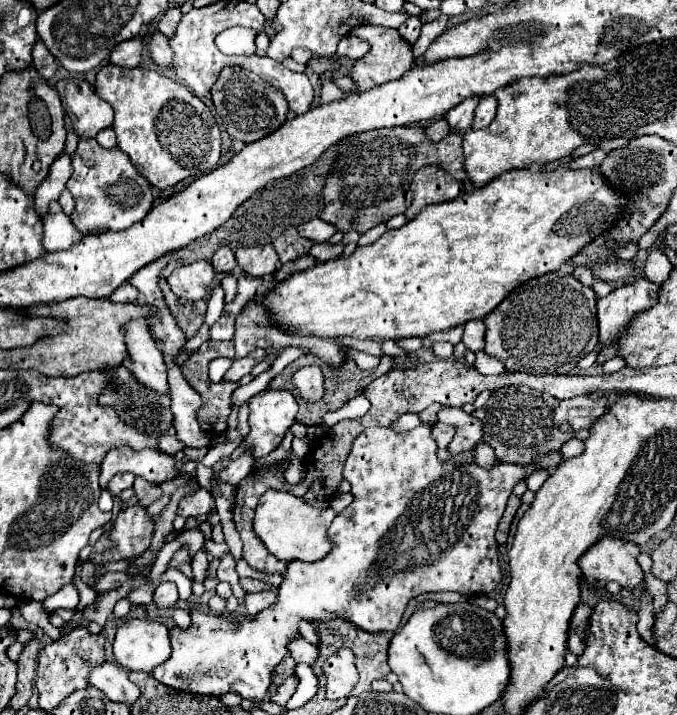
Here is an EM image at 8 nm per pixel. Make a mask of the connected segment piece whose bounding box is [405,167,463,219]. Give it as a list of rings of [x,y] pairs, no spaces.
[[[423,167],[413,177],[413,203],[405,211],[407,219],[413,219],[423,207],[437,205],[445,201],[457,199],[463,191],[463,183],[453,179],[451,175],[445,175],[439,167]]]

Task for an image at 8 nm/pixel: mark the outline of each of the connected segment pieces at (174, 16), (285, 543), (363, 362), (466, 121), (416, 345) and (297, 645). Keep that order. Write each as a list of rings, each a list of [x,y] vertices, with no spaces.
[[[171,7],[171,9],[165,11],[165,15],[161,17],[161,21],[159,21],[159,31],[161,31],[167,39],[171,39],[171,37],[175,35],[175,27],[179,25],[179,21],[181,21],[181,11],[179,11],[179,7]]]
[[[267,489],[259,497],[255,517],[253,517],[253,529],[255,529],[257,537],[267,545],[267,549],[277,559],[317,561],[329,553],[327,529],[336,515],[337,513],[331,507],[329,509],[315,509],[309,503],[303,503],[299,497],[295,497],[287,491]]]
[[[347,349],[347,351],[349,351],[349,355],[357,361],[357,365],[359,365],[361,369],[373,369],[373,367],[380,362],[380,357],[359,352],[357,349]]]
[[[469,97],[465,101],[461,101],[457,107],[453,107],[447,113],[447,123],[451,127],[451,133],[467,133],[471,129],[471,121],[473,121],[473,111],[479,103],[479,97]]]
[[[407,337],[407,339],[399,339],[395,343],[407,353],[415,353],[415,351],[419,351],[423,347],[423,339],[421,337]]]
[[[295,639],[289,643],[289,651],[297,663],[315,663],[317,661],[317,647],[305,639]]]

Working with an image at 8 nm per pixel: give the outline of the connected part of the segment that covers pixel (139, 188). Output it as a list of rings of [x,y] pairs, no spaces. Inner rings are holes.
[[[79,139],[79,147],[73,153],[73,175],[67,181],[67,189],[75,199],[75,211],[71,221],[79,231],[93,231],[107,227],[121,231],[141,221],[153,203],[149,181],[131,165],[119,147],[103,149],[95,139]]]

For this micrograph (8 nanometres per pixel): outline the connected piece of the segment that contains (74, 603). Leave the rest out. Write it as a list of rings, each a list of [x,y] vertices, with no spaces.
[[[75,579],[71,581],[71,585],[63,585],[61,591],[47,597],[43,601],[45,609],[51,611],[51,609],[75,609],[78,606],[80,598],[75,587]]]

